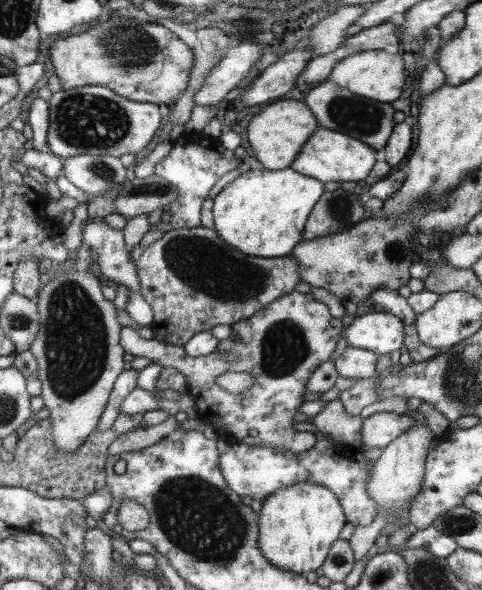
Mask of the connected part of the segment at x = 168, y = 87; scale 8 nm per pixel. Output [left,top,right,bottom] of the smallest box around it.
[49,17,197,106]

